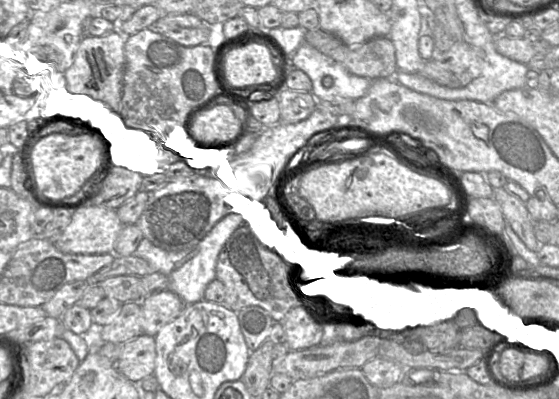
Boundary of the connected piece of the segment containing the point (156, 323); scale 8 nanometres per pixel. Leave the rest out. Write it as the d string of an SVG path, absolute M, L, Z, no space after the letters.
M171 289L150 294L141 300L142 333L154 336L175 319L186 304Z

